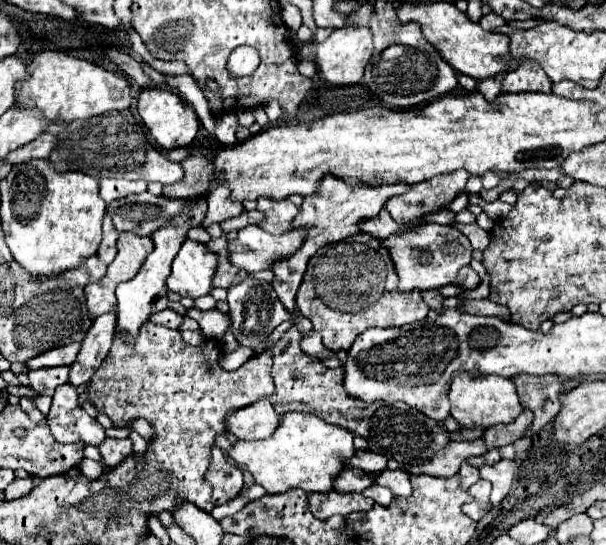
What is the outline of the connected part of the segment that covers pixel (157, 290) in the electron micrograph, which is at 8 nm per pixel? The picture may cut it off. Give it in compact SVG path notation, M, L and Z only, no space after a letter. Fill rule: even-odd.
M197 204L191 212L189 212L189 218L187 216L175 216L167 226L155 230L151 234L151 240L155 244L155 250L147 256L147 260L143 262L141 270L137 272L135 278L127 280L127 282L121 282L117 286L117 330L119 330L119 336L129 344L129 346L135 346L135 338L141 330L141 326L149 320L151 314L159 312L159 310L165 310L167 304L169 304L169 290L167 290L167 274L171 274L171 262L175 258L175 254L179 252L181 244L185 242L187 238L187 230L191 226L199 226L205 218L205 212L201 212L203 206Z

